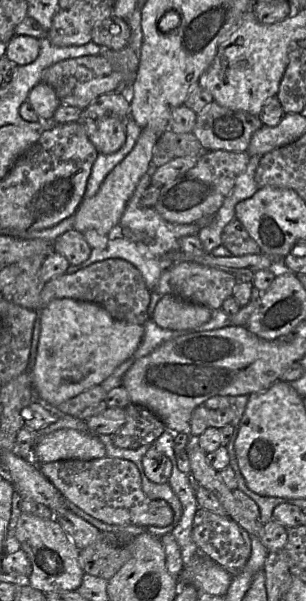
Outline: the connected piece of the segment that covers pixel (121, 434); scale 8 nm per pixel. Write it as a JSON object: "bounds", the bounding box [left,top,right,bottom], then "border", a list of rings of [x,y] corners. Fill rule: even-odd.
{"bounds":[112,403,167,449],"border":[[[130,403],[125,409],[126,421],[112,435],[115,446],[137,449],[143,445],[153,445],[167,430],[162,420],[147,407]]]}

